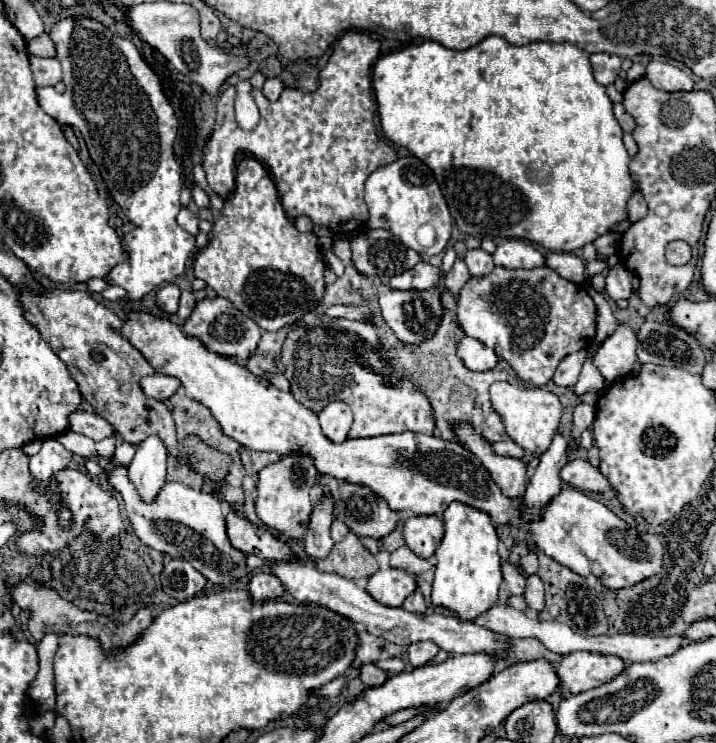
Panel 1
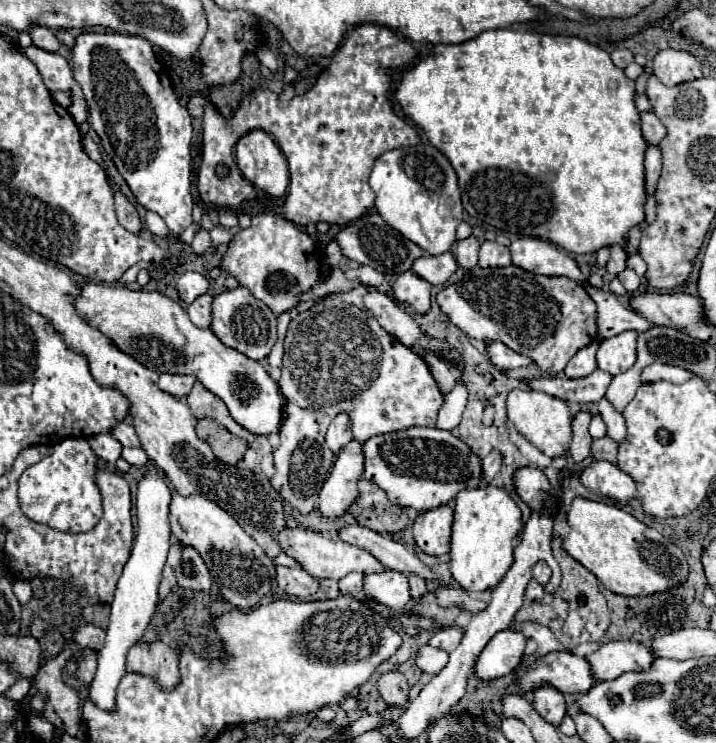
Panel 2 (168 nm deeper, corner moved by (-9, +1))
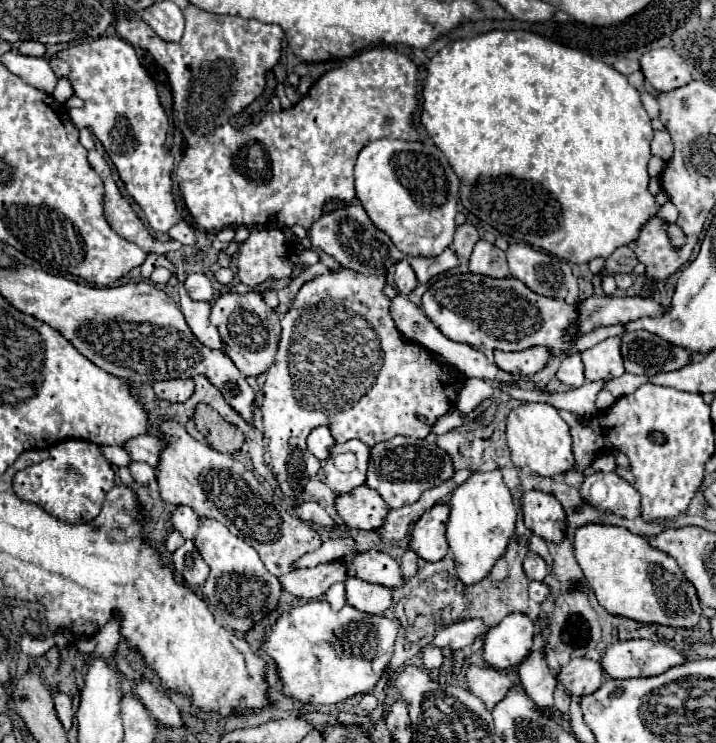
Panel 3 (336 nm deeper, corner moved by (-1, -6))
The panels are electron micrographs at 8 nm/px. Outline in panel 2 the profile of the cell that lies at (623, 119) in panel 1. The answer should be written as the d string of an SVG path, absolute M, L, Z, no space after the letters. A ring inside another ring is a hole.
M642 112L640 114L640 126L642 126L642 136L646 138L646 142L650 144L658 144L662 140L662 136L666 134L666 130L662 128L662 122L652 114L652 112Z

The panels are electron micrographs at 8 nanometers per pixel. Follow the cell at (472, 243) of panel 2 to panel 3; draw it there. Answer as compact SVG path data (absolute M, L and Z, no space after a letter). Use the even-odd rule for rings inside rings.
M464 223L464 225L458 225L456 227L456 235L454 235L454 241L452 241L452 247L456 251L458 257L462 259L468 259L470 253L472 253L472 247L474 243L478 241L478 231L472 223Z

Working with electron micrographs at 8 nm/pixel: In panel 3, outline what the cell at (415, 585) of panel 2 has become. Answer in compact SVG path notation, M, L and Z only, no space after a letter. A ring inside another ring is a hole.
M410 545L406 547L406 551L404 551L404 555L402 555L402 563L400 563L400 567L402 567L404 579L414 577L416 571L418 571L418 555L410 549Z

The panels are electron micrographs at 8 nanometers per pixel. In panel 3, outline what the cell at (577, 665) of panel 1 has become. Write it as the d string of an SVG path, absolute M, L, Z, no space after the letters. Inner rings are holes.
M634 639L614 643L602 657L606 675L614 679L652 677L668 671L670 667L686 663L688 657L664 643L650 643L648 639Z

